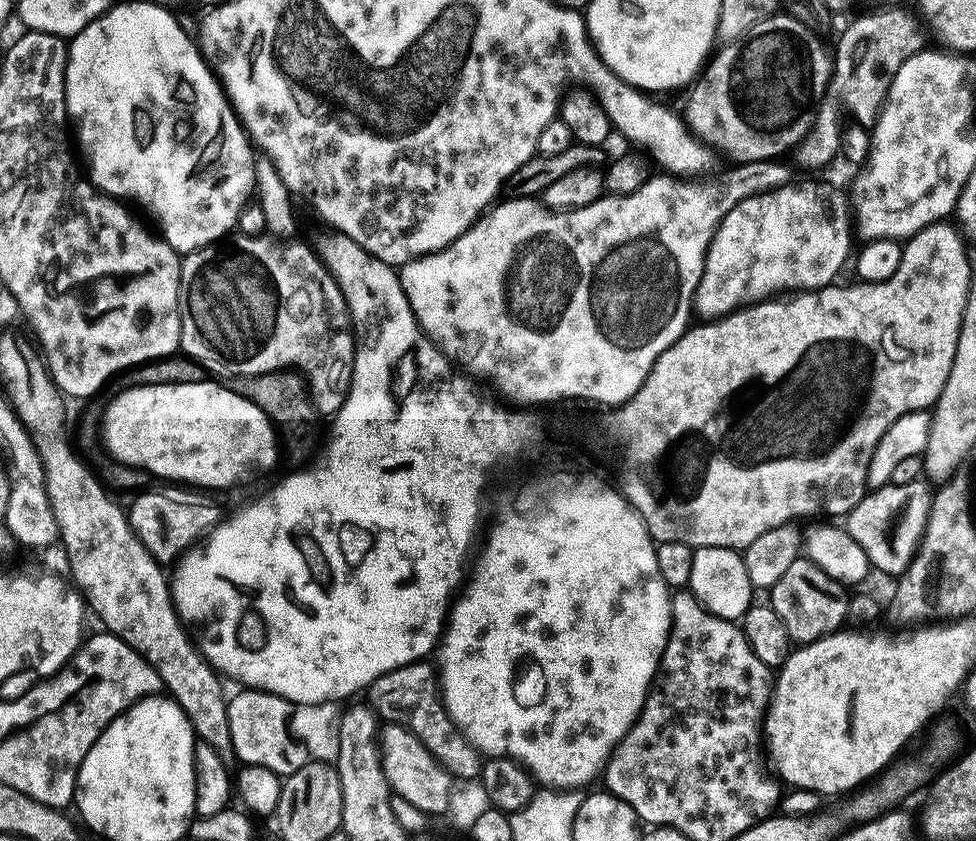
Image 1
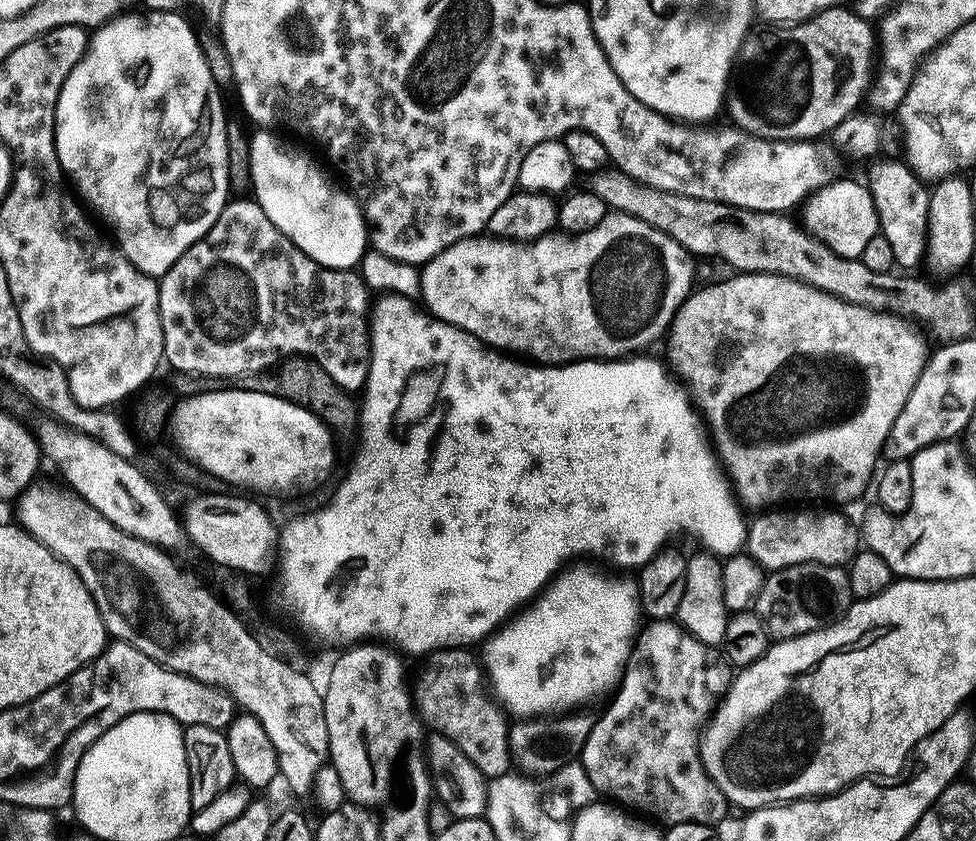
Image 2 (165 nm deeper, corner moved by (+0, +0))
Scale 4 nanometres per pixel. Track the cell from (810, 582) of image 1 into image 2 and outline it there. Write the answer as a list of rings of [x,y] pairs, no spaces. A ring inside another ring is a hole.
[[[792,564],[789,568],[775,569],[765,579],[754,601],[754,611],[768,627],[769,637],[777,641],[827,628],[839,620],[853,603],[848,574],[843,567],[834,564]]]

